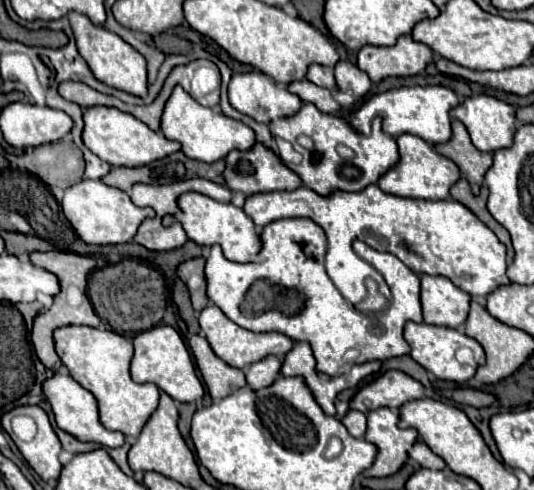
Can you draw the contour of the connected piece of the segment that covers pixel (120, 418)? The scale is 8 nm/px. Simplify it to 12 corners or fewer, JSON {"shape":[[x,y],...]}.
{"shape":[[104,327],[54,331],[56,353],[110,431],[138,437],[158,407],[130,377],[132,345]]}

